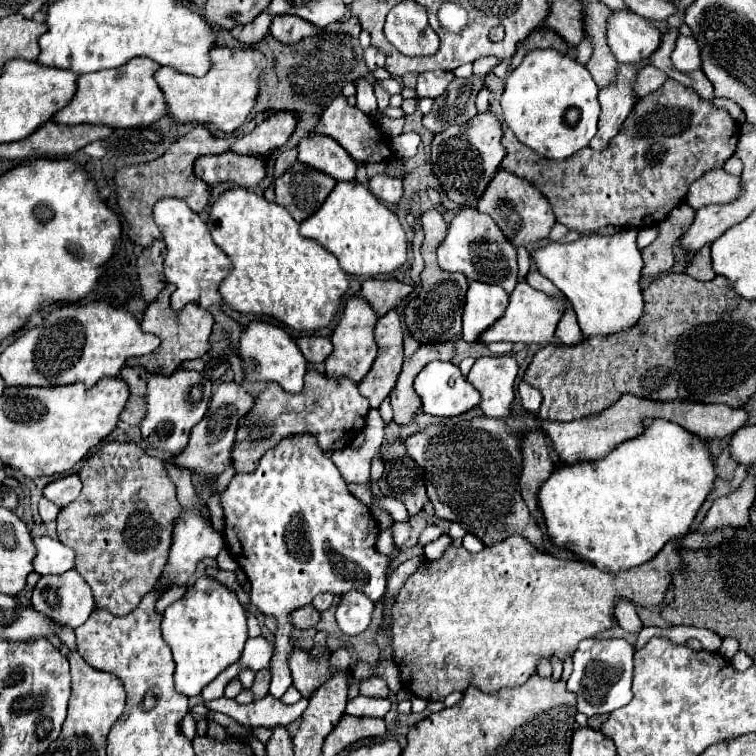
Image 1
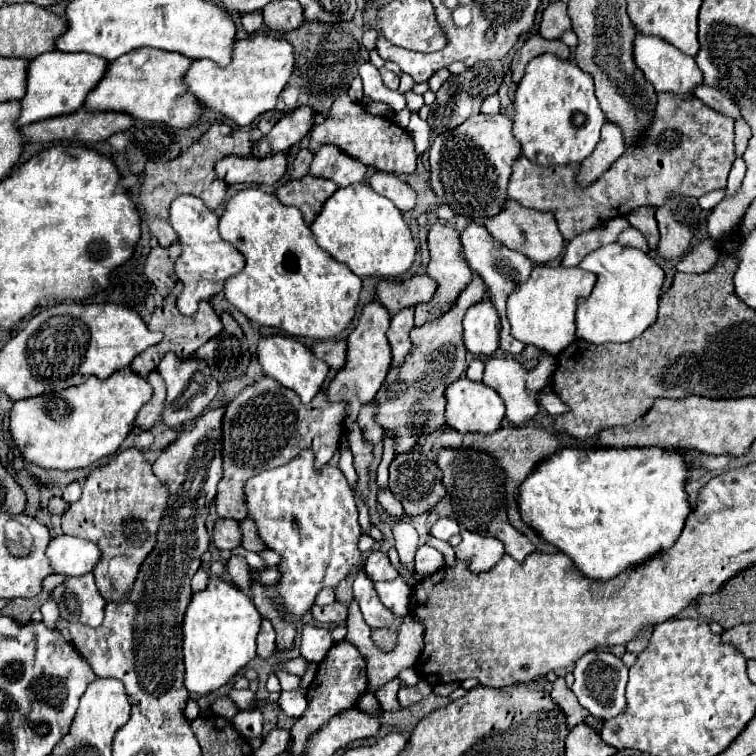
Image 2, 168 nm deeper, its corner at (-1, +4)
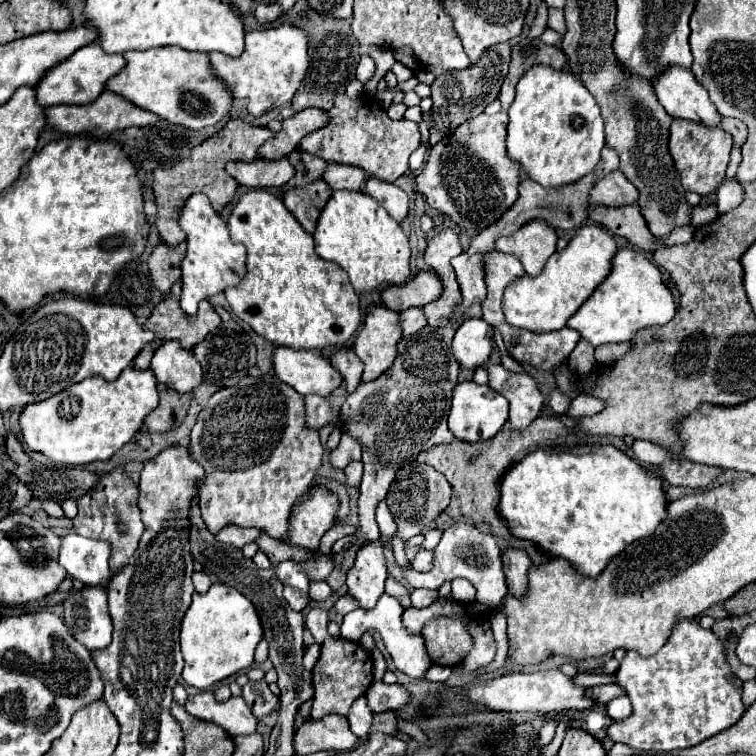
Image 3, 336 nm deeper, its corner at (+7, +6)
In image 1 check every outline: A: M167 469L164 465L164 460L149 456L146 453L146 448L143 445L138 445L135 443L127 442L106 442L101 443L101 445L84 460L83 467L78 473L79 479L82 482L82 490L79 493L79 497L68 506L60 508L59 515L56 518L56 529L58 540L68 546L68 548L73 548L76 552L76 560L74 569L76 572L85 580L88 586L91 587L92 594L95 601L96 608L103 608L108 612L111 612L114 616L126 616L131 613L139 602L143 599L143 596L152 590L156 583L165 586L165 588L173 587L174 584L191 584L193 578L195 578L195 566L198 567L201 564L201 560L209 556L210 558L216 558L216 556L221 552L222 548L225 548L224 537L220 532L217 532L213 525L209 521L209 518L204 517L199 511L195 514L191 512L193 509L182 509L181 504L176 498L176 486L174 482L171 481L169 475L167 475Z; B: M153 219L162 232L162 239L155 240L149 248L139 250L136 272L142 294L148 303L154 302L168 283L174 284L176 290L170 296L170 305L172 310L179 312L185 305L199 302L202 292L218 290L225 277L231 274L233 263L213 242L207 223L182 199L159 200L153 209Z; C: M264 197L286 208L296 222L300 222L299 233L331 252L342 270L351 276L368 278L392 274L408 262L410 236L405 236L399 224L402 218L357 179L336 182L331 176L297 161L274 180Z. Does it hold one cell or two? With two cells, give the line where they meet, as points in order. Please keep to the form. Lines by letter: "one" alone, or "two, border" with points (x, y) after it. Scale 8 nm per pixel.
A: two, border (182, 509), (174, 525), (167, 561), (157, 579), (158, 582)
B: two, border (161, 239), (165, 245), (161, 268), (167, 283)
C: two, border (337, 182), (322, 204), (300, 222)

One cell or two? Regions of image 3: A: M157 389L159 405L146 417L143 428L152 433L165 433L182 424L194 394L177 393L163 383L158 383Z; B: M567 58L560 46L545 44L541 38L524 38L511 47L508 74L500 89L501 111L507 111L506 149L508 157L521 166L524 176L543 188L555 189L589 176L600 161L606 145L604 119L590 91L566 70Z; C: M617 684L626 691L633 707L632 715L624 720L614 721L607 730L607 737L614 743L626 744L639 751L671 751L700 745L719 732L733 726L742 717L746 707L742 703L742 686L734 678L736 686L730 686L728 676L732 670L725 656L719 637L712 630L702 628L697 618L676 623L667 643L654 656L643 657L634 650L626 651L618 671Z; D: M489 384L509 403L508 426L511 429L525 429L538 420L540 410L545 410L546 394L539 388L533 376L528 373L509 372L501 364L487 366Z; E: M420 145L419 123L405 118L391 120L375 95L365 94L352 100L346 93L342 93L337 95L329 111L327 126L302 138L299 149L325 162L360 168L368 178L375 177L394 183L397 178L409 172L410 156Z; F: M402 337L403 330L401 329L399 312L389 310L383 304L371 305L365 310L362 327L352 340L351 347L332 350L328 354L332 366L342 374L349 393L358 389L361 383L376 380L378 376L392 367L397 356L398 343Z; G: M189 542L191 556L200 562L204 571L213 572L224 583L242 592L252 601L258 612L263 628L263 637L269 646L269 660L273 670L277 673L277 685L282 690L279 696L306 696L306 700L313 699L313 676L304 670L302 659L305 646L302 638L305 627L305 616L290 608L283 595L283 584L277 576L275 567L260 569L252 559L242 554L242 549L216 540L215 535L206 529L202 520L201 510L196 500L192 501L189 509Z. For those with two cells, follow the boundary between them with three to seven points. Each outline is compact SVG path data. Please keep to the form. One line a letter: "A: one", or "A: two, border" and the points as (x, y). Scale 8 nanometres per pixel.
A: one
B: two, border (564, 69), (558, 70), (549, 65), (532, 65), (515, 85), (513, 100), (507, 111)
C: one
D: one
E: one
F: two, border (351, 346), (355, 355), (363, 363), (361, 382)
G: one

